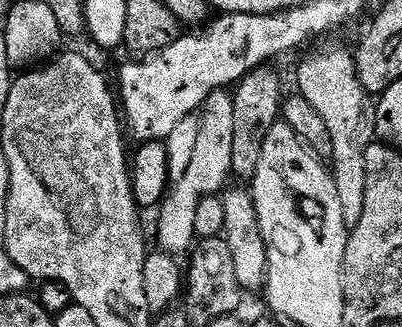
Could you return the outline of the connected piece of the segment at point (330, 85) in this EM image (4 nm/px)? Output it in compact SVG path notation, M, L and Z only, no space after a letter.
M318 49L310 53L298 65L297 92L324 119L332 137L332 172L336 183L336 195L340 195L340 211L344 211L344 223L353 227L360 223L364 211L364 151L376 141L375 98L360 83L356 75L353 52L346 49Z

